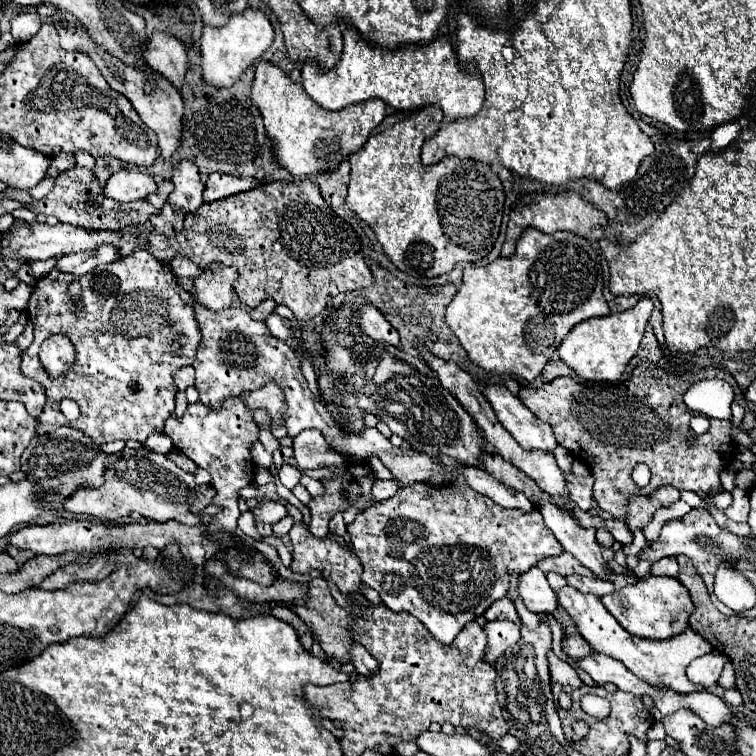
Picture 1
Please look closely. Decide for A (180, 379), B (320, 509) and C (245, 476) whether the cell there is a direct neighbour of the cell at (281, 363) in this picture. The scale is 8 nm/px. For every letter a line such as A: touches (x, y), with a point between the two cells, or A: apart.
A: touches (194, 373)
B: touches (354, 457)
C: touches (219, 403)

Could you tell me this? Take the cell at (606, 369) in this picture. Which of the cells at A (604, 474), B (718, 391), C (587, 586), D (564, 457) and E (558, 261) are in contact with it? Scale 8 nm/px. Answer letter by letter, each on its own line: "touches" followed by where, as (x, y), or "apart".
A: touches (603, 382)
B: apart
C: apart
D: apart
E: touches (579, 323)

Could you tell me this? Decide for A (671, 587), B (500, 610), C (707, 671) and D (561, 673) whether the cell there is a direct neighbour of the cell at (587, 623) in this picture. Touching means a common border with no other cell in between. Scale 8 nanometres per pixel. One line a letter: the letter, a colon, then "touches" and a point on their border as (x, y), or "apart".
A: touches (637, 635)
B: apart
C: touches (688, 666)
D: apart

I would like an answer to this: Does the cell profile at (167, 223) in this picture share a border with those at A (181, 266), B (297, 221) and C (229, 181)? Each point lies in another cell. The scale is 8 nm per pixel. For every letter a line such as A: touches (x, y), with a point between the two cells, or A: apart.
A: apart
B: touches (172, 236)
C: apart

